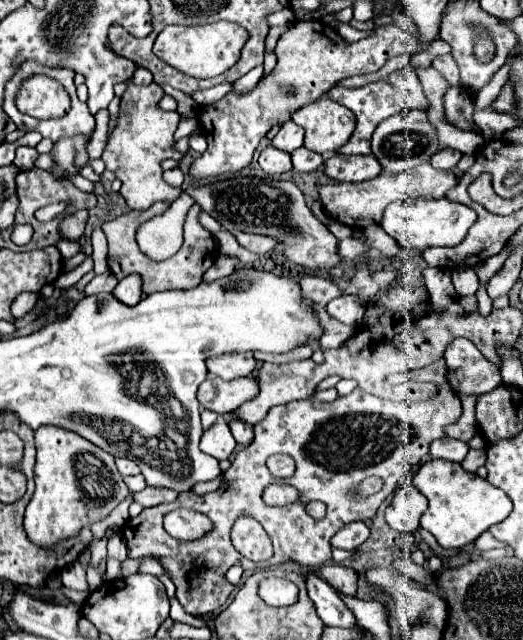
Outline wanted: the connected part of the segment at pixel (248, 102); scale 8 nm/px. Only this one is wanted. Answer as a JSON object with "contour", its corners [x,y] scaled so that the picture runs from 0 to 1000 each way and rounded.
{"contour":[[[572,31],[556,38],[556,44],[549,44],[533,56],[530,103],[514,116],[514,122],[495,125],[495,131],[472,147],[438,144],[407,166],[388,169],[388,175],[396,172],[407,194],[407,231],[396,231],[388,244],[365,256],[361,275],[369,275],[373,281],[392,281],[423,272],[461,269],[480,256],[488,231],[526,194],[545,191],[564,172],[625,147],[648,125],[713,113],[728,106],[744,91],[797,75],[797,63],[763,38],[721,41],[709,56],[675,69],[663,69],[637,44],[629,44],[614,31]]]}

